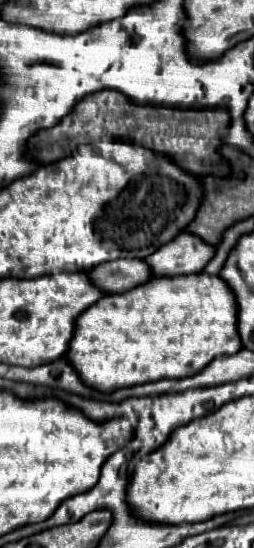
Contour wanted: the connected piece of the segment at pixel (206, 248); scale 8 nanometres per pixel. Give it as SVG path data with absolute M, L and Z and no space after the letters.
M183 232L145 260L151 266L153 276L181 276L201 272L211 260L211 254L215 254L215 246L195 238L191 232Z

